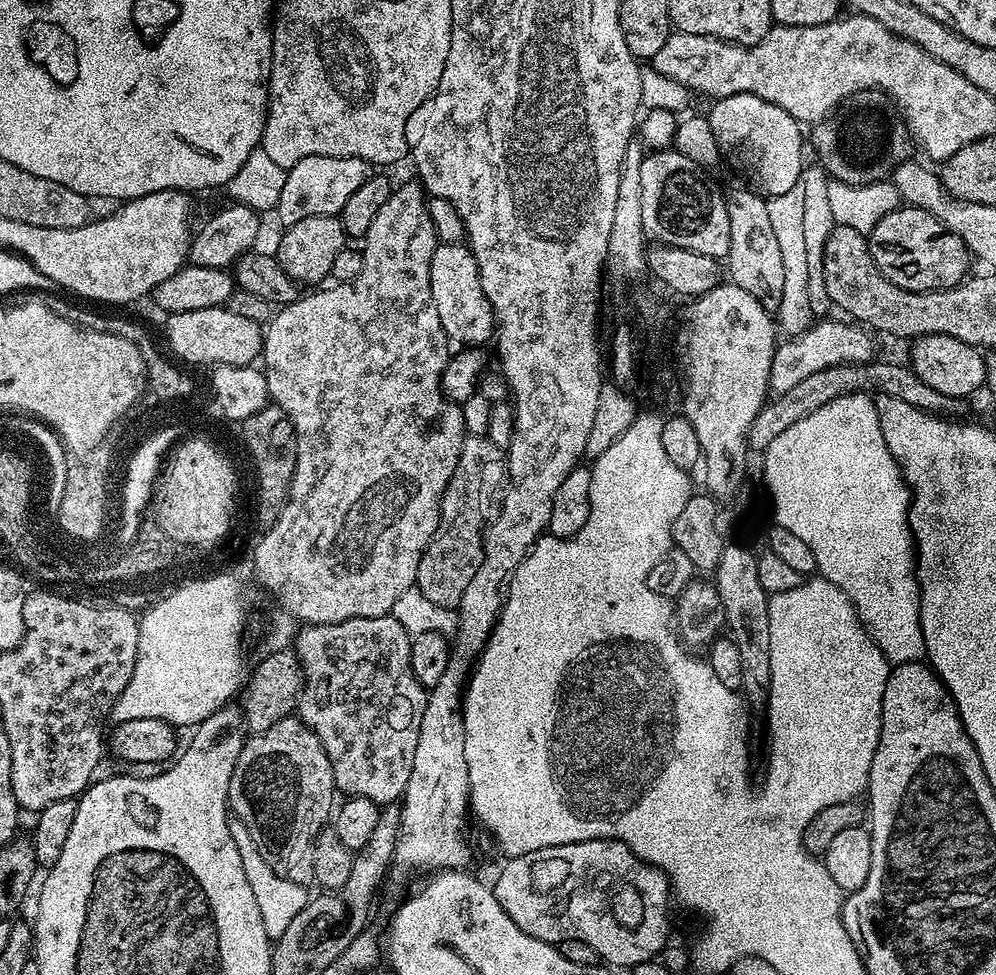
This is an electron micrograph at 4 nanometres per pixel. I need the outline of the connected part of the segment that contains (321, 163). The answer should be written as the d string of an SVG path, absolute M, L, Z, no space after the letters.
M311 156L302 158L302 162L287 169L286 182L280 199L275 206L275 215L280 215L281 225L287 226L294 222L302 222L302 218L315 216L339 216L342 206L346 206L346 198L362 186L368 177L373 175L373 165L362 158L338 158L337 156Z

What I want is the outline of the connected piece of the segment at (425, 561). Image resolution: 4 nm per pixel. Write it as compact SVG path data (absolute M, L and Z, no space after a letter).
M465 435L462 454L458 458L458 466L454 466L454 474L450 474L450 482L440 499L440 521L418 562L416 589L440 608L449 610L459 605L466 586L470 586L470 578L478 574L478 566L484 557L484 534L492 523L497 511L502 489L506 484L506 452L494 446L485 436Z

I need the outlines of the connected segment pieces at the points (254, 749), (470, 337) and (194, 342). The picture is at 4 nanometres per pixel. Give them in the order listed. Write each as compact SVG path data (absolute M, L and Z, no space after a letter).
M291 715L282 718L282 722L274 722L270 730L249 735L245 739L242 754L238 754L238 762L230 778L228 806L231 815L246 822L246 830L250 830L254 846L258 846L258 854L266 858L270 870L274 870L278 878L286 878L286 882L308 886L313 883L314 842L333 815L332 795L337 795L337 792L330 758L326 758L326 750L318 734Z
M437 243L434 254L430 258L430 294L432 307L438 310L438 318L442 318L442 330L446 330L449 341L456 346L484 346L487 340L493 339L498 328L498 317L492 310L492 303L482 290L482 282L478 274L478 262L474 262L474 254L467 243Z
M228 306L211 308L210 310L177 312L169 315L167 320L168 344L172 347L173 352L171 355L177 361L185 360L185 362L180 361L185 365L255 365L261 359L264 351L264 333L261 325L250 321L249 318L242 318L241 315L232 313Z

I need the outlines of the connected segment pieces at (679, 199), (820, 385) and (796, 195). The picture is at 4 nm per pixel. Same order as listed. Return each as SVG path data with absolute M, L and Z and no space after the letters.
M656 150L645 155L642 162L642 226L645 237L658 244L669 244L713 258L727 257L730 250L730 214L726 214L723 195L719 191L716 193L704 176L707 176L705 169L690 162L690 158L682 158L682 154L674 150Z
M869 361L867 364L839 364L836 367L828 367L826 370L810 374L798 382L793 389L786 390L785 394L775 397L765 403L764 408L757 414L751 423L747 434L748 446L751 451L763 452L768 448L779 434L788 430L795 422L808 417L814 410L820 409L827 402L833 401L838 396L848 396L852 392L870 394L880 391L881 395L889 399L907 402L916 409L924 412L932 412L936 415L954 416L961 410L964 404L961 397L944 395L926 385L918 378L916 372L907 365L900 366L890 362Z
M801 183L794 185L782 195L776 195L768 200L767 210L781 249L782 264L785 267L785 285L782 290L782 300L776 311L776 321L779 329L787 336L800 336L811 328L815 315L810 306L808 296L808 267L806 263L805 237L803 236L804 188Z

